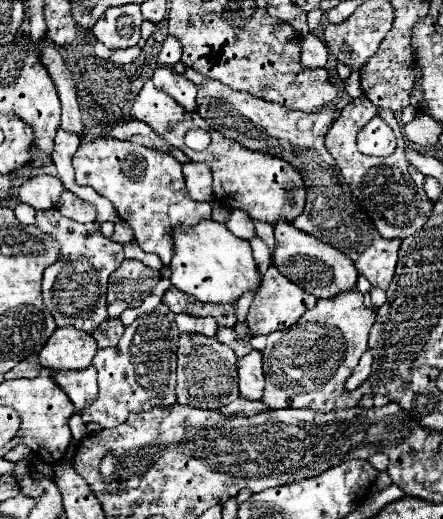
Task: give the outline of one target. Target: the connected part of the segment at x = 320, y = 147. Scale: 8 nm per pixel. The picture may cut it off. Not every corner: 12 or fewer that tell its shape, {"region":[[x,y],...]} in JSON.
{"region":[[197,70],[197,114],[283,158],[307,190],[291,224],[389,288],[401,240],[359,208],[323,138],[339,110],[303,114]]}

